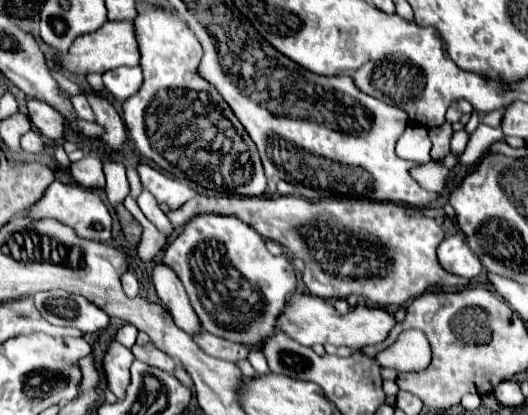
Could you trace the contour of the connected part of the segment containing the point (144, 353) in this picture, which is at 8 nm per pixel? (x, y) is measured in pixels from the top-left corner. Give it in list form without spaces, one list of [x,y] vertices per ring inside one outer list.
[[[152,343],[134,345],[134,347],[132,347],[132,353],[134,353],[134,357],[140,359],[142,363],[146,363],[146,365],[150,365],[150,367],[156,367],[156,369],[162,369],[162,371],[166,371],[166,373],[174,373],[174,369],[176,369],[176,363],[174,363],[170,357],[162,355],[162,351],[156,349]]]

